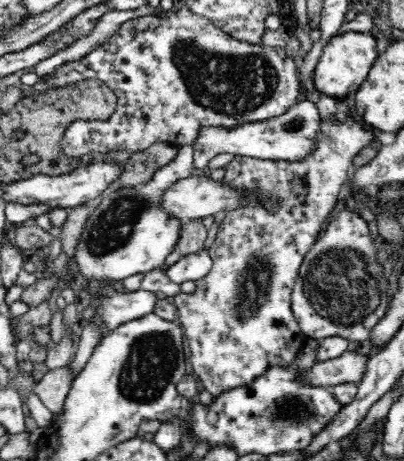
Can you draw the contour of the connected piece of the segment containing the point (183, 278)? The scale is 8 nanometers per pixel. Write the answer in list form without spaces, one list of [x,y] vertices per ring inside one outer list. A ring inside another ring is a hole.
[[[204,248],[199,250],[197,254],[189,254],[183,256],[176,264],[167,266],[165,273],[171,282],[175,284],[183,284],[189,280],[199,280],[211,273],[213,260],[209,252]]]

